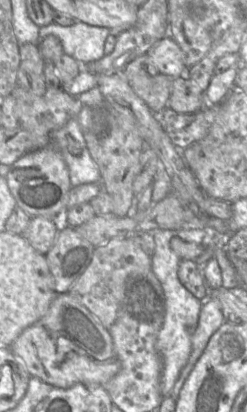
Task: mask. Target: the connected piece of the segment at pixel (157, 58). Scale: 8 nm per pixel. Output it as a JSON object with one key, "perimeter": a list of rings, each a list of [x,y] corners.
{"perimeter":[[[169,34],[156,43],[148,54],[158,71],[171,78],[183,76],[189,69],[181,47]]]}

